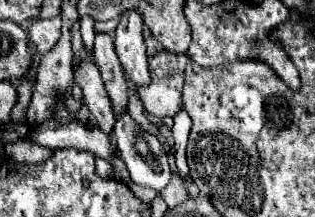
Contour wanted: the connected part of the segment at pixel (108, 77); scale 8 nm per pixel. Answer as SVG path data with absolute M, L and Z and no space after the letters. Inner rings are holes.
M99 33L95 37L95 65L101 71L105 89L109 93L111 105L113 105L113 113L115 117L125 115L127 113L127 79L125 73L121 69L121 63L115 55L115 47L113 47L113 39L105 33Z

